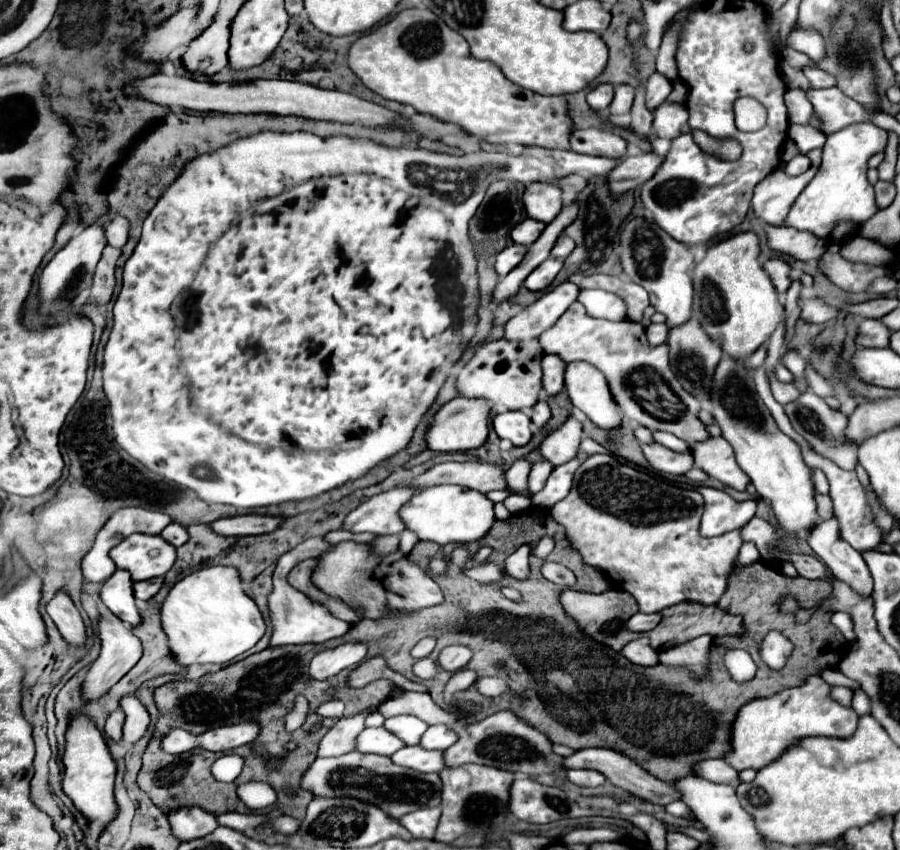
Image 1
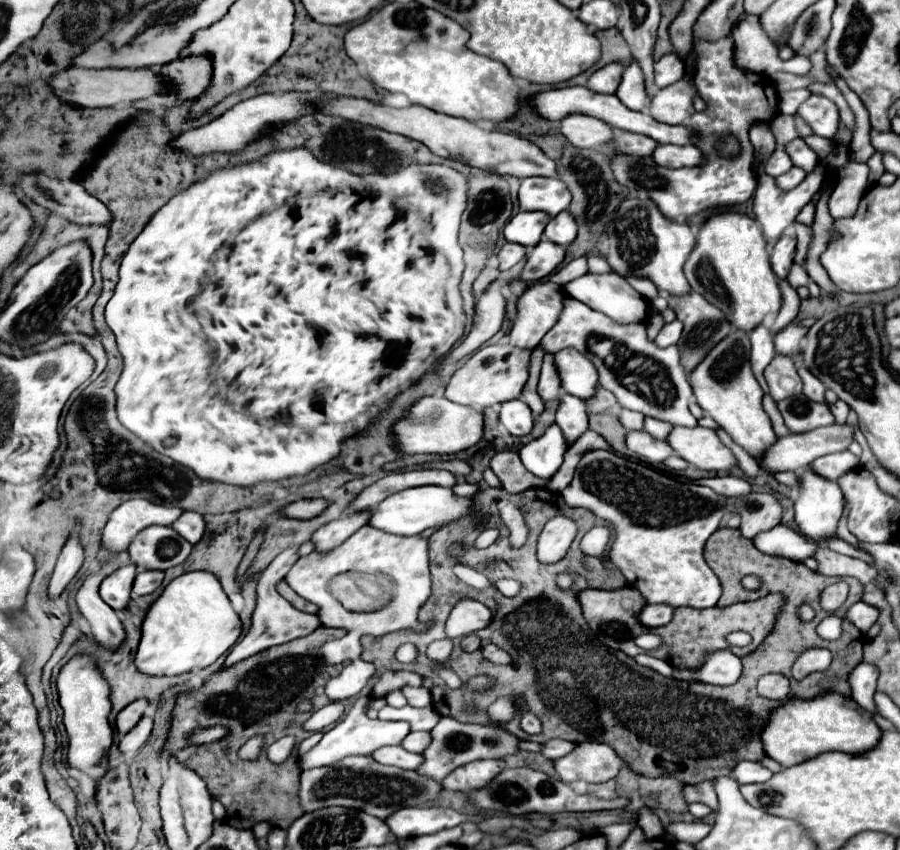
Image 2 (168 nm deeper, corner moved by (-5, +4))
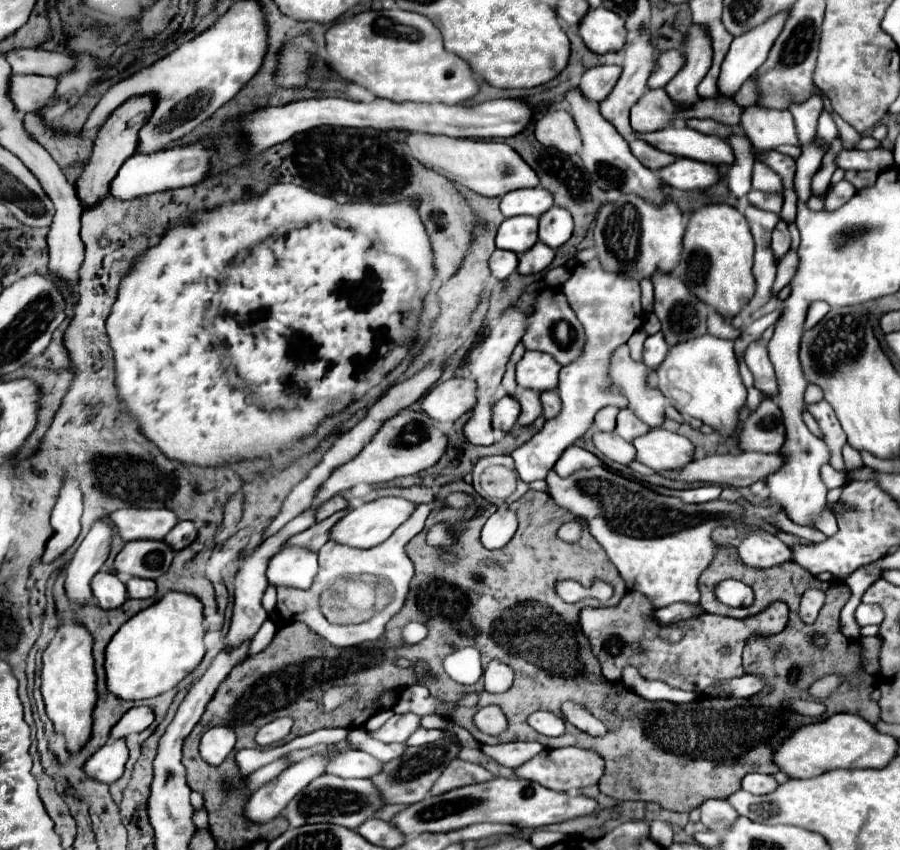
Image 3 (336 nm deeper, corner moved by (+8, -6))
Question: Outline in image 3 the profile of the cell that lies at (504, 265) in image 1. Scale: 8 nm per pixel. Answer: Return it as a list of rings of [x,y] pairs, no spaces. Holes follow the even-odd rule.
[[[495,249],[495,253],[491,255],[489,259],[489,269],[491,269],[491,275],[499,281],[507,279],[515,269],[517,269],[517,255],[513,251],[501,251],[501,249]]]

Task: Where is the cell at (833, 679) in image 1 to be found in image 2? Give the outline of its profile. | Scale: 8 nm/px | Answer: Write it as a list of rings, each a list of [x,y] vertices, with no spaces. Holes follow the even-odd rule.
[[[860,663],[858,669],[854,669],[848,677],[850,687],[852,687],[852,697],[854,701],[870,711],[870,713],[878,713],[876,705],[874,705],[874,691],[876,691],[876,681],[878,681],[878,669],[870,663]]]

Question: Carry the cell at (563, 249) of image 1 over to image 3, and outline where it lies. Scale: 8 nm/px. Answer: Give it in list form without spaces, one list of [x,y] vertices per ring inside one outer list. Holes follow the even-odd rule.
[[[553,207],[545,215],[541,215],[539,239],[547,247],[559,249],[571,237],[571,233],[573,233],[573,219],[571,219],[569,211],[565,211],[561,207]]]

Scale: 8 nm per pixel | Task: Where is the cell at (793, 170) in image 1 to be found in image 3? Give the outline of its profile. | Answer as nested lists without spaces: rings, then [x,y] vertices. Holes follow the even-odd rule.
[[[753,189],[753,191],[749,191],[747,199],[749,199],[753,205],[757,205],[759,209],[773,211],[773,213],[779,213],[781,207],[783,207],[783,195],[779,195],[779,193],[773,195],[773,193],[765,193],[765,191]]]

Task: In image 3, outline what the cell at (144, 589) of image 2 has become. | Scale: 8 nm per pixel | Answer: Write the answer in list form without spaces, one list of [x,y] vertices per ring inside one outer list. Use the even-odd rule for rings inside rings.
[[[131,577],[125,587],[127,587],[127,593],[131,599],[147,599],[147,597],[155,595],[155,581],[149,581],[149,579]]]

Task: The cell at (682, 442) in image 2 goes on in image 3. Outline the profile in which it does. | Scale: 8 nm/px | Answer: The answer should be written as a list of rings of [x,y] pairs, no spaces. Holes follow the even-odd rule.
[[[663,427],[637,437],[633,445],[637,449],[637,461],[655,471],[679,471],[695,459],[695,445],[687,437]]]

